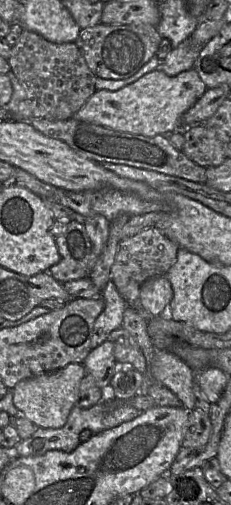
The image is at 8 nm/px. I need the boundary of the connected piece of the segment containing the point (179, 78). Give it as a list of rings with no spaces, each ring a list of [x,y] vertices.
[[[158,68],[119,90],[96,90],[75,114],[75,118],[146,137],[170,134],[183,130],[181,127],[183,114],[196,103],[207,89],[195,68],[176,76],[169,76],[161,68]]]

